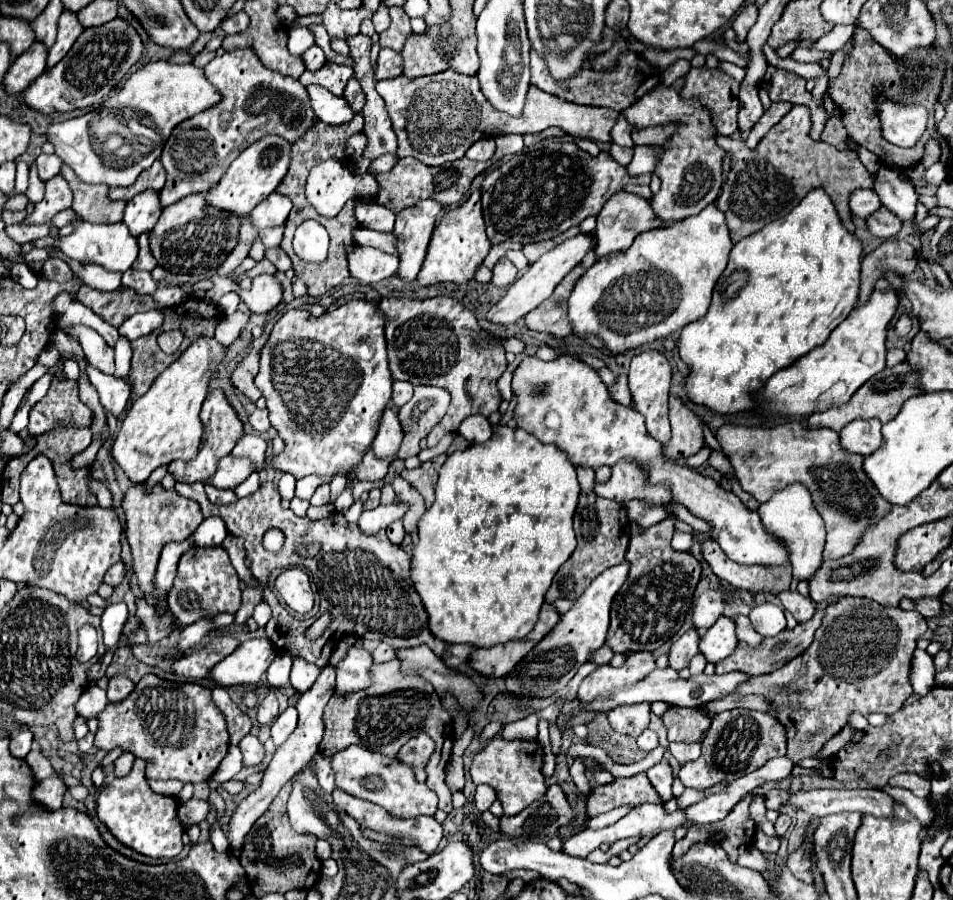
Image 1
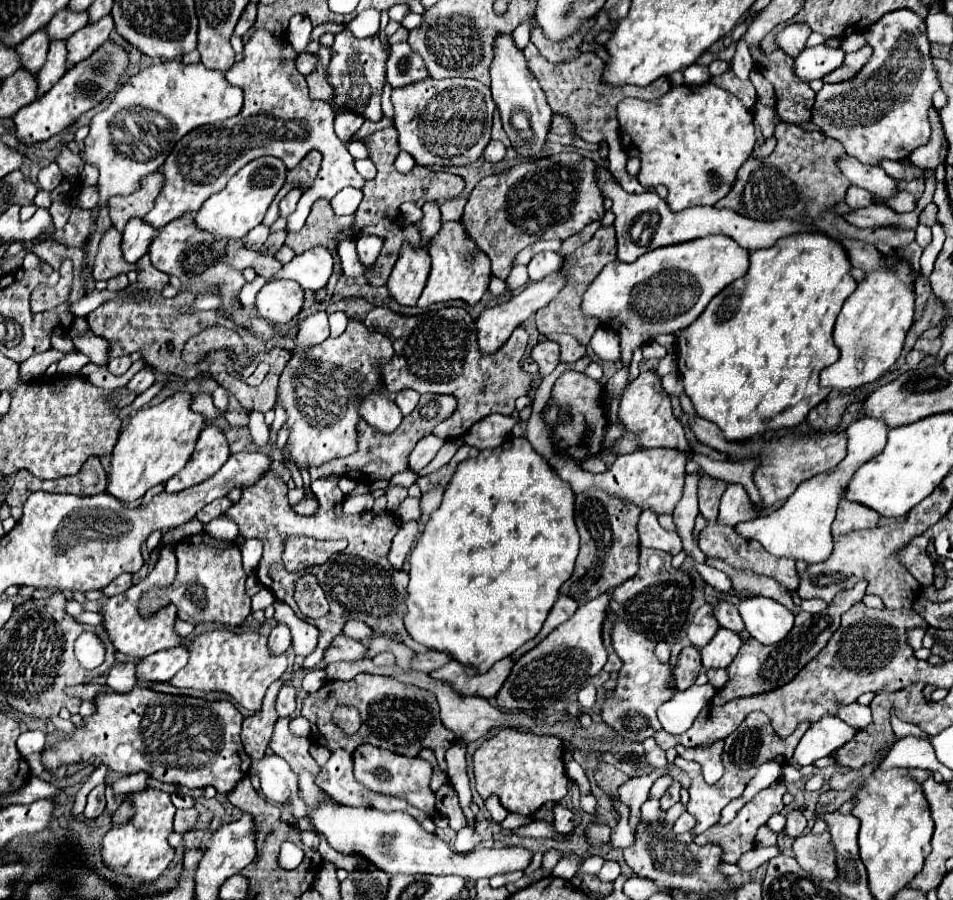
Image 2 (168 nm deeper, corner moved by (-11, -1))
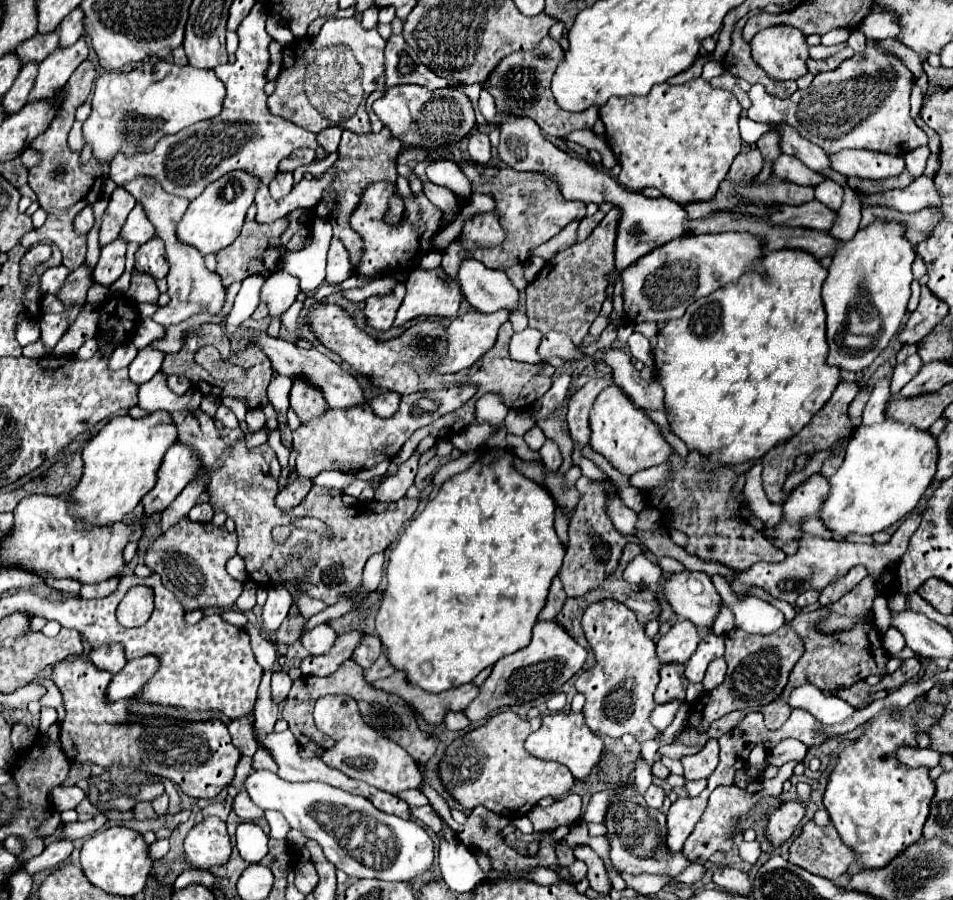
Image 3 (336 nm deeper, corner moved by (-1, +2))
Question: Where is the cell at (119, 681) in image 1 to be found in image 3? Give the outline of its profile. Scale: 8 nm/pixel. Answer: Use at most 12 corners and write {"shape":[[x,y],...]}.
{"shape":[[122,645],[90,649],[90,661],[112,675],[126,665]]}

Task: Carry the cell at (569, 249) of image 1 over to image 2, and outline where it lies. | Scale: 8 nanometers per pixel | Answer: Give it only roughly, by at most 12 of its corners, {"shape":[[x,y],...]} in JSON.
{"shape":[[560,270],[530,282],[476,318],[480,354],[496,352],[516,326],[560,290]]}

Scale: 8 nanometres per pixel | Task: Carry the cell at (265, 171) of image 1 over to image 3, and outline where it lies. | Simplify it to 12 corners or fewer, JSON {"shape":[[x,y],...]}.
{"shape":[[226,173],[190,203],[178,239],[202,255],[238,237],[262,181]]}

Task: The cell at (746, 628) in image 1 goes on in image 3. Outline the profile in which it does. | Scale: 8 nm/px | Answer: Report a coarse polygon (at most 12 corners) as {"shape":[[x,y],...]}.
{"shape":[[702,571],[674,573],[664,595],[678,617],[710,631],[722,599]]}

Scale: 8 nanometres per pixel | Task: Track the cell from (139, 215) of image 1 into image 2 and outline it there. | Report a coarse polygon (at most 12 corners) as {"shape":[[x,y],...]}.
{"shape":[[130,220],[122,232],[122,256],[136,264],[158,230]]}

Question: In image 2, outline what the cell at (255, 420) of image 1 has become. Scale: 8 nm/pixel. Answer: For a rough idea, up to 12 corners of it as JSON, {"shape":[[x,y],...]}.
{"shape":[[262,412],[250,413],[250,434],[258,446],[268,442]]}

